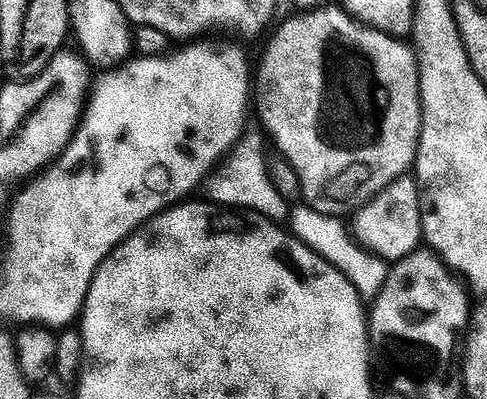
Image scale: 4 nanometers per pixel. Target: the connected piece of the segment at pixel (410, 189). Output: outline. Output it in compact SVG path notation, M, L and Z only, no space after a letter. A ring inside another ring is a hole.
M412 176L397 178L355 211L356 219L350 222L350 230L365 250L385 260L399 260L421 245L419 194L415 182Z

